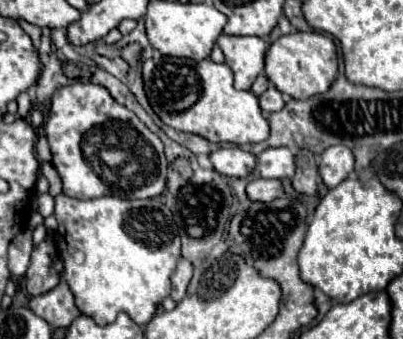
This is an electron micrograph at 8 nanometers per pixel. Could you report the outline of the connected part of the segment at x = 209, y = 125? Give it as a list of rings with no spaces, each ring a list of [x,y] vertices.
[[[155,53],[151,59],[143,63],[143,79],[145,79],[145,93],[153,111],[177,131],[195,133],[213,143],[233,143],[233,145],[261,143],[269,137],[269,123],[263,117],[257,97],[251,91],[237,91],[233,87],[233,71],[229,65],[219,65],[213,63],[211,59],[203,59],[197,63],[193,59],[177,59]]]

